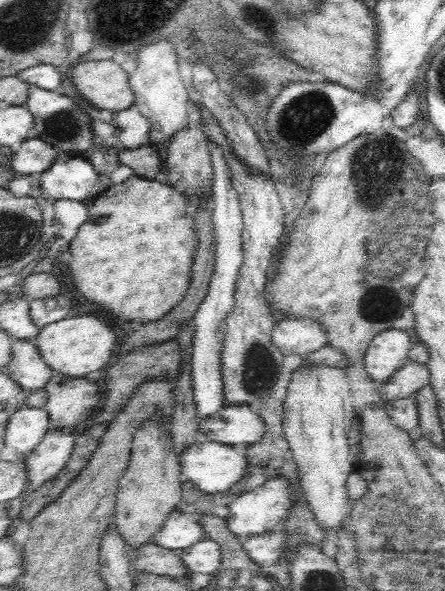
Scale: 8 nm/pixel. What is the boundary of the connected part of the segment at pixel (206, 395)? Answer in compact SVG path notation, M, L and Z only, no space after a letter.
M208 144L213 167L213 184L211 199L213 207L211 223L213 223L213 237L215 237L215 264L213 274L209 280L207 294L199 305L197 312L191 318L194 325L193 376L194 401L197 406L197 423L201 425L206 417L215 415L223 407L224 385L222 382L221 354L223 344L223 324L227 314L233 306L233 292L235 292L235 278L243 260L241 232L243 217L239 207L239 195L231 186L231 171L223 153L215 144Z

